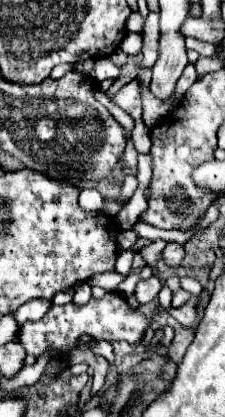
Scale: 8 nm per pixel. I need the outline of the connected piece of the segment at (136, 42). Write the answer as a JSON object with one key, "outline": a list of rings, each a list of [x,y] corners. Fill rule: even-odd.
{"outline":[[[127,34],[127,38],[121,44],[121,50],[127,52],[129,56],[137,54],[141,50],[141,36],[139,34]]]}

